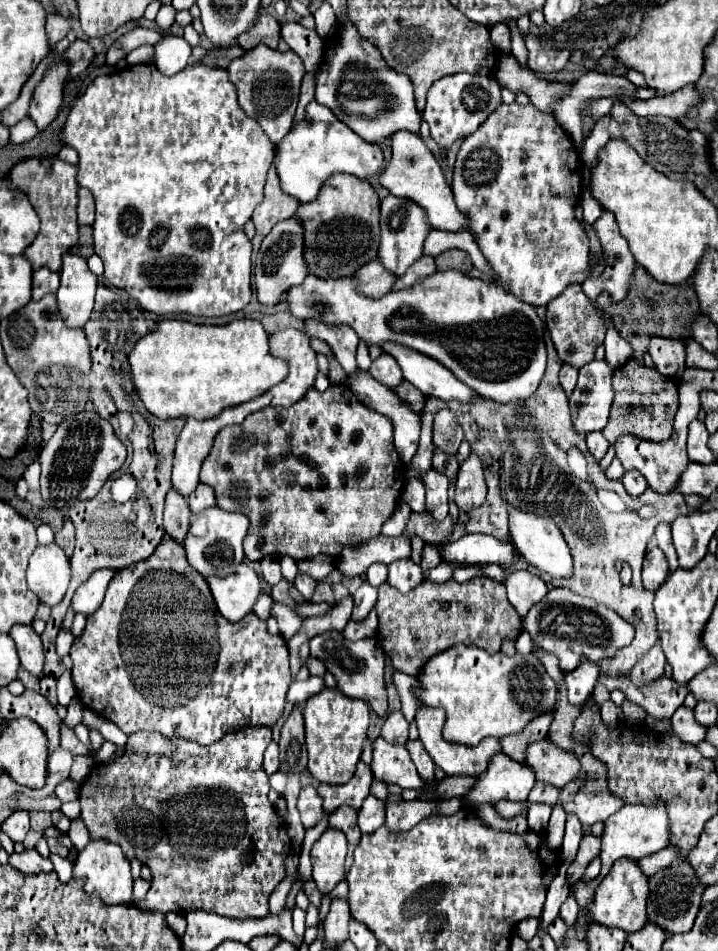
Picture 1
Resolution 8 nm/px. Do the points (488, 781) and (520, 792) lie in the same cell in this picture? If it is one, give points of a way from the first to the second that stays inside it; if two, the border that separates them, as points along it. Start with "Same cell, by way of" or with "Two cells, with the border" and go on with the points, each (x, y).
Same cell, by way of (508, 783)

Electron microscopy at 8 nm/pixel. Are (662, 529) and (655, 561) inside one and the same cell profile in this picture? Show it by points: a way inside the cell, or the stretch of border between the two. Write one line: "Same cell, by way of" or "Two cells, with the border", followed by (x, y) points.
Two cells, with the border (654, 544), (656, 544), (663, 551), (663, 554), (667, 559), (668, 575)

